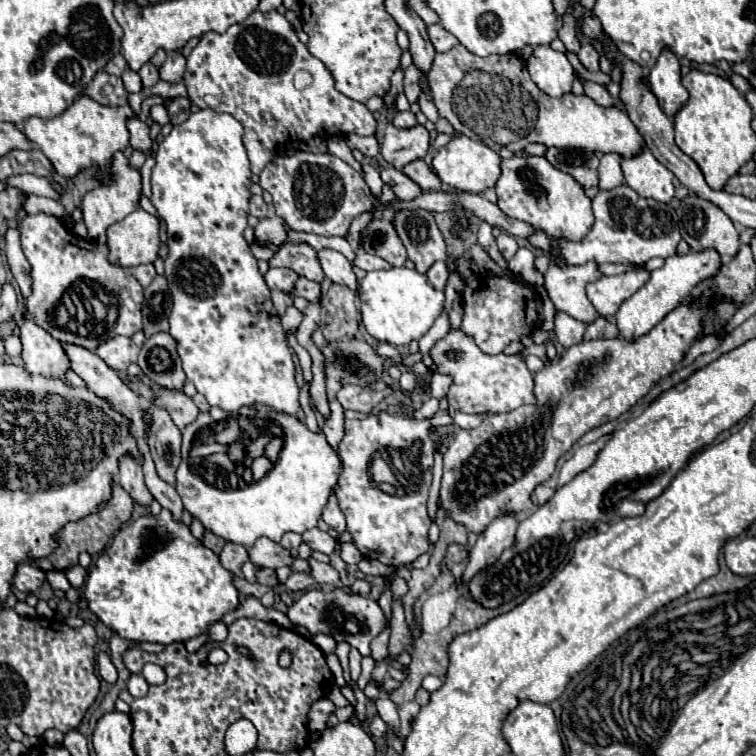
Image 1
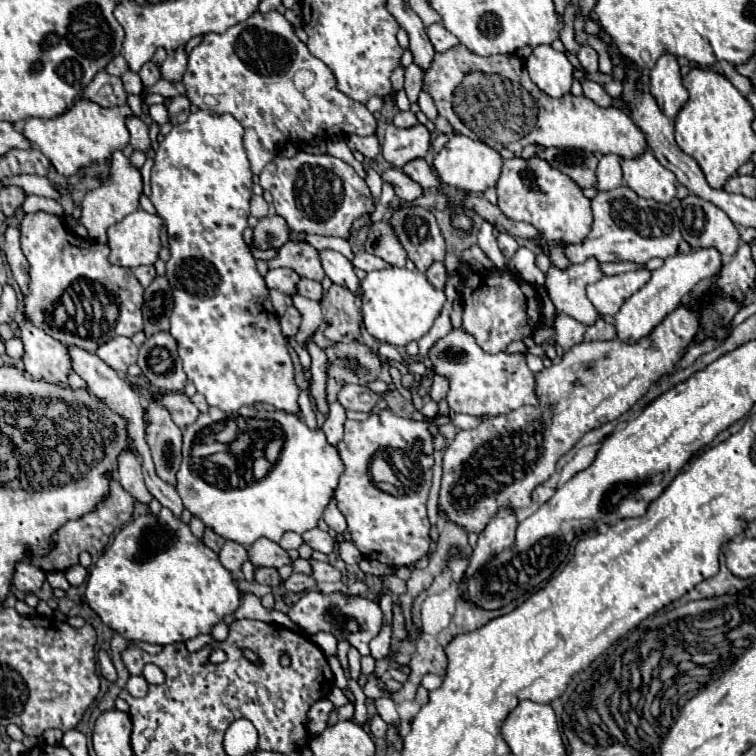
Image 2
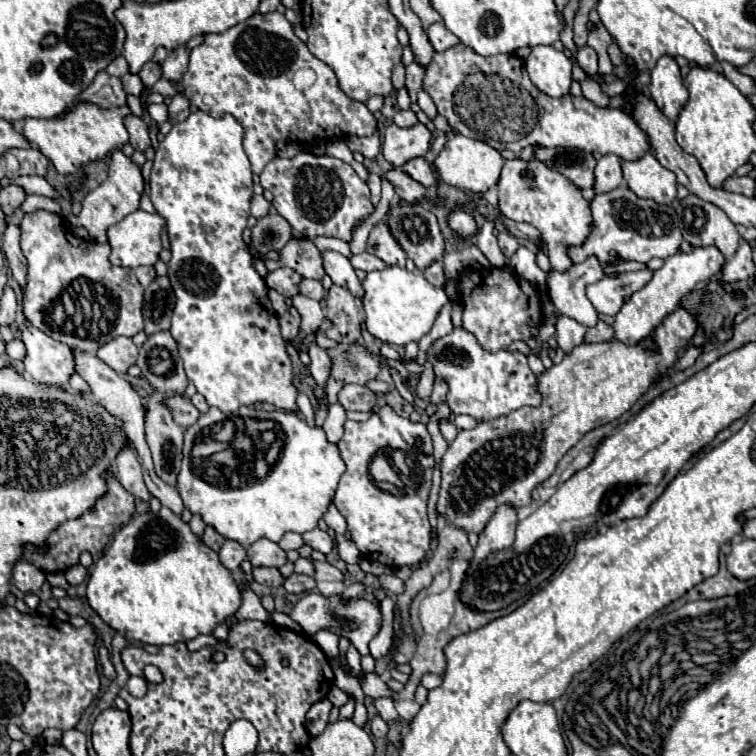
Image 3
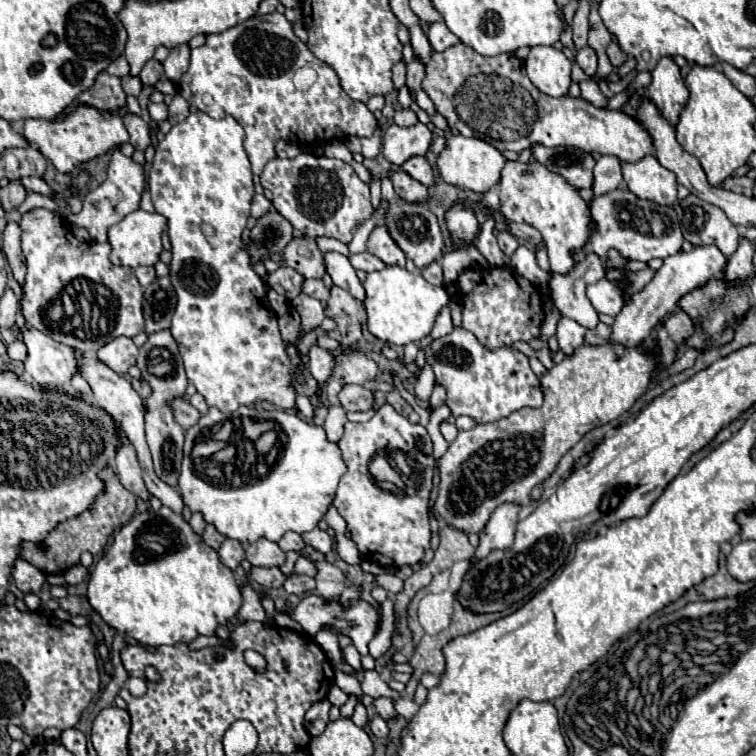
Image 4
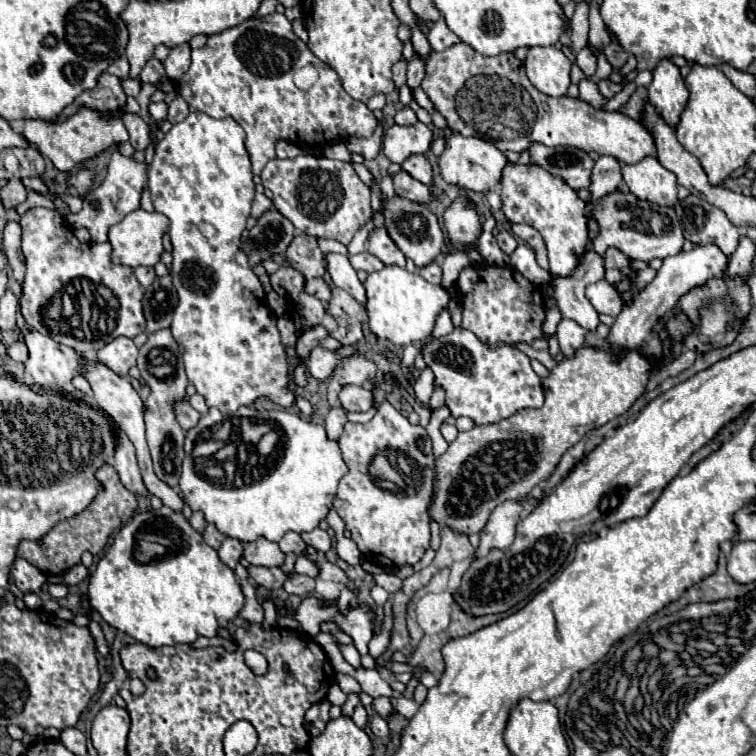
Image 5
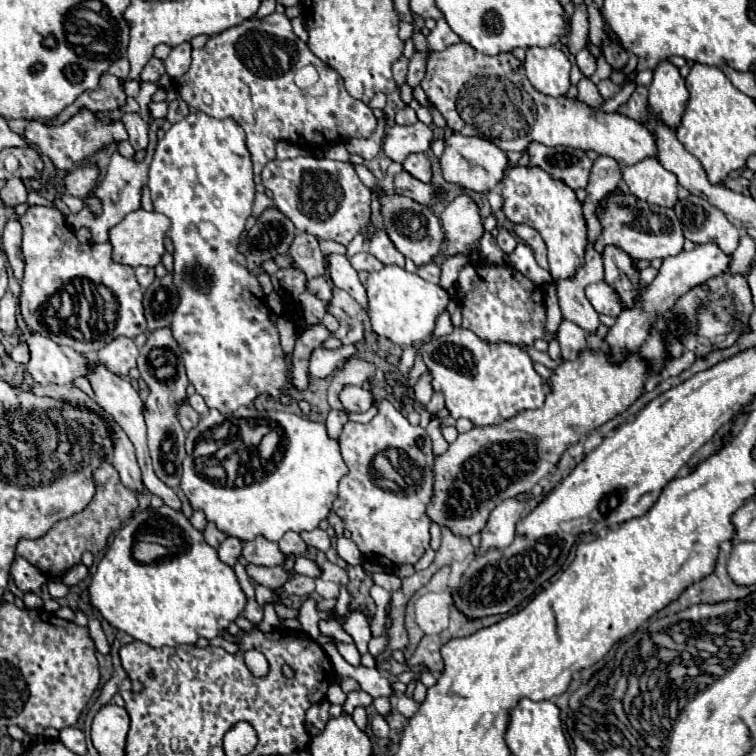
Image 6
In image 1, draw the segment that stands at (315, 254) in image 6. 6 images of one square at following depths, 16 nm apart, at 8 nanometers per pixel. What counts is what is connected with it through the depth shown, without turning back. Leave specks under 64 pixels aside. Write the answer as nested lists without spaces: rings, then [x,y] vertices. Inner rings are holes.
[[[286,242],[272,260],[268,260],[270,268],[278,268],[278,266],[286,266],[292,268],[296,274],[314,280],[314,282],[322,282],[324,280],[324,272],[320,268],[320,262],[316,260],[316,250],[310,244],[292,244]]]

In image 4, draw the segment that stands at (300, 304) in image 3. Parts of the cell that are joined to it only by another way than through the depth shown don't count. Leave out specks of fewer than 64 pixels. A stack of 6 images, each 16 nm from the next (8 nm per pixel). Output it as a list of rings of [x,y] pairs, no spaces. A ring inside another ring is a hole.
[[[300,294],[298,298],[292,300],[294,308],[298,310],[300,318],[302,318],[302,334],[304,332],[310,332],[312,328],[320,326],[322,324],[322,318],[324,318],[324,306],[320,300],[308,296],[308,294]]]

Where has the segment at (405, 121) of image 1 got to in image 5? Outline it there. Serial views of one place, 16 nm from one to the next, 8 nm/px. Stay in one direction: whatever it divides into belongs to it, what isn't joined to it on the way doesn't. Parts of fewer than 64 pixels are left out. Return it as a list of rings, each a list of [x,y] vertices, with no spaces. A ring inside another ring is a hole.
[[[402,108],[402,110],[398,110],[394,120],[396,120],[396,124],[400,124],[400,126],[410,126],[410,124],[416,124],[416,122],[418,122],[418,118],[416,118],[416,114],[414,114],[412,108]]]

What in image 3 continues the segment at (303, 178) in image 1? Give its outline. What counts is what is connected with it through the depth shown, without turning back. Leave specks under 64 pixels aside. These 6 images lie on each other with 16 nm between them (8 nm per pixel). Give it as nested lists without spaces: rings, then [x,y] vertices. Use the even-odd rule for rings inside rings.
[[[306,152],[294,158],[276,156],[262,170],[260,184],[274,194],[272,204],[278,214],[284,216],[296,232],[306,236],[332,236],[350,242],[356,224],[374,212],[368,184],[362,182],[346,162],[330,156]]]

